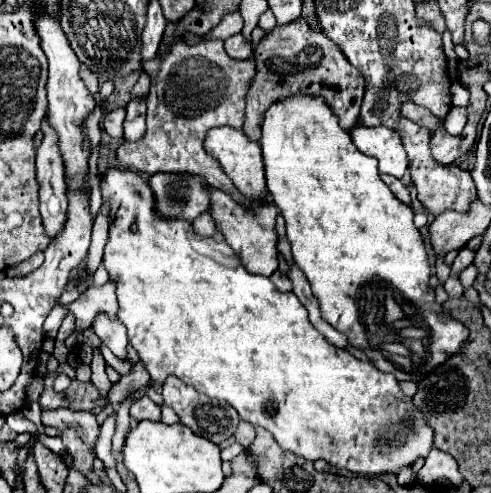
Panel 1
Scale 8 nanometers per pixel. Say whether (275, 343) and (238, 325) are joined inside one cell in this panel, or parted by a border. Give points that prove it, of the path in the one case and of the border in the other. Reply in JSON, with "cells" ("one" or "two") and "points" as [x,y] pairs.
{"cells":"one","points":[[254,343]]}

